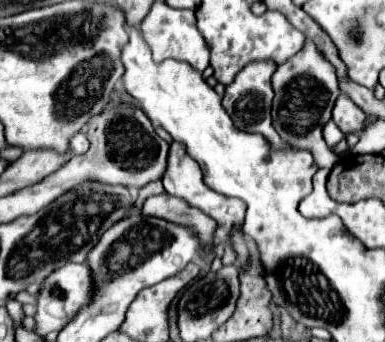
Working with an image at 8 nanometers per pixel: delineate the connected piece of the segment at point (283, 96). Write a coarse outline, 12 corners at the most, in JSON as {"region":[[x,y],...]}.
{"region":[[313,40],[273,74],[273,128],[319,168],[339,96]]}

